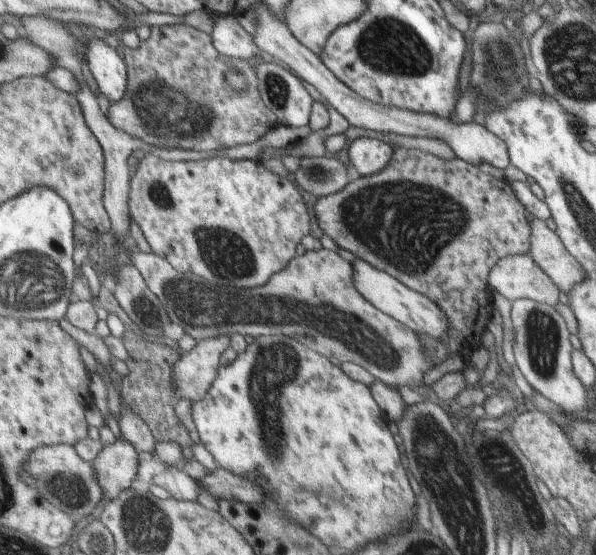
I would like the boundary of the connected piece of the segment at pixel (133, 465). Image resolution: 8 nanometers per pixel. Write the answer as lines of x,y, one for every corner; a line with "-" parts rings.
123,435
113,445
105,447
92,462
96,477
104,492
100,509
116,499
124,490
129,490
137,479
142,456

